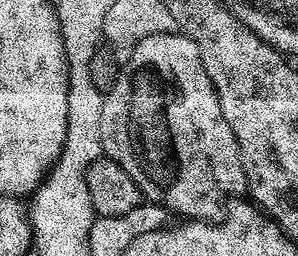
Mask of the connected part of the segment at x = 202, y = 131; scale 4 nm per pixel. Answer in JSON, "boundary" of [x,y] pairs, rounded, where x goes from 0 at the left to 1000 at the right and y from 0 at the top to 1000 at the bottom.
{"boundary":[[[597,121],[540,129],[453,176],[426,223],[436,227],[426,238],[419,227],[396,273],[389,340],[376,340],[342,387],[349,434],[336,449],[336,543],[346,602],[416,652],[507,789],[540,793],[570,824],[628,832],[628,852],[658,863],[715,867],[742,852],[752,805],[785,777],[768,770],[792,766],[809,738],[815,750],[829,715],[799,563],[738,434],[738,387],[671,230],[658,168]]]}

